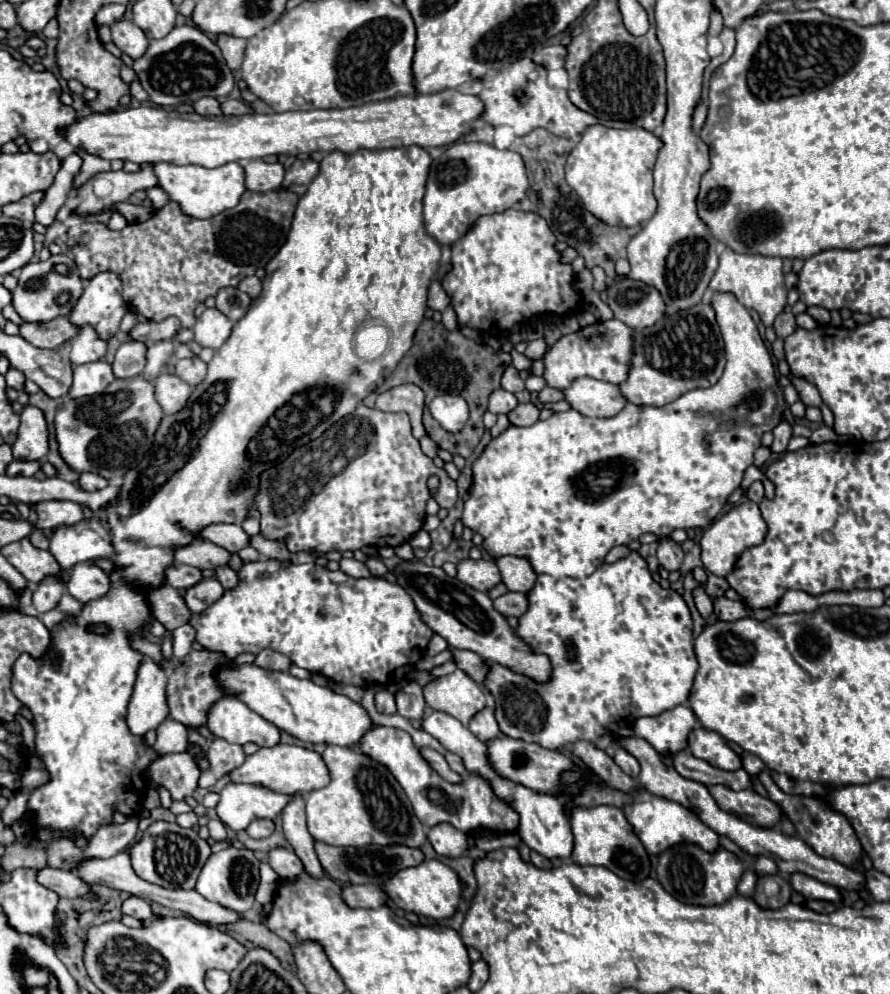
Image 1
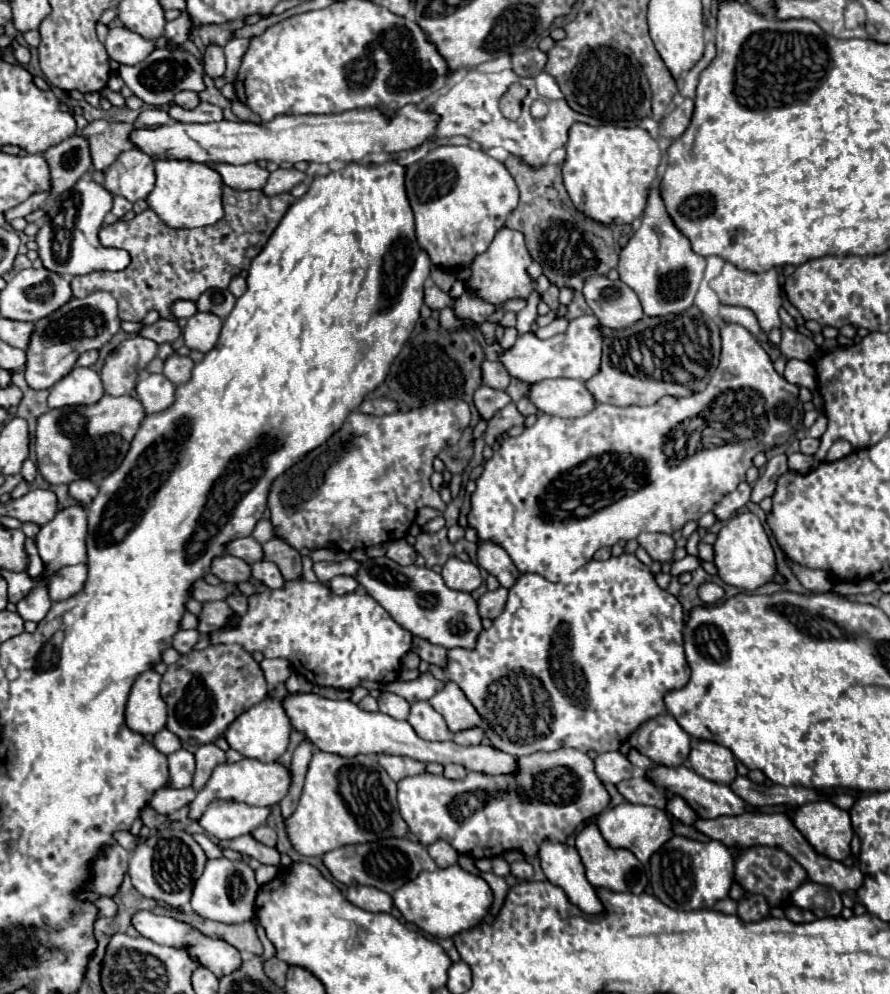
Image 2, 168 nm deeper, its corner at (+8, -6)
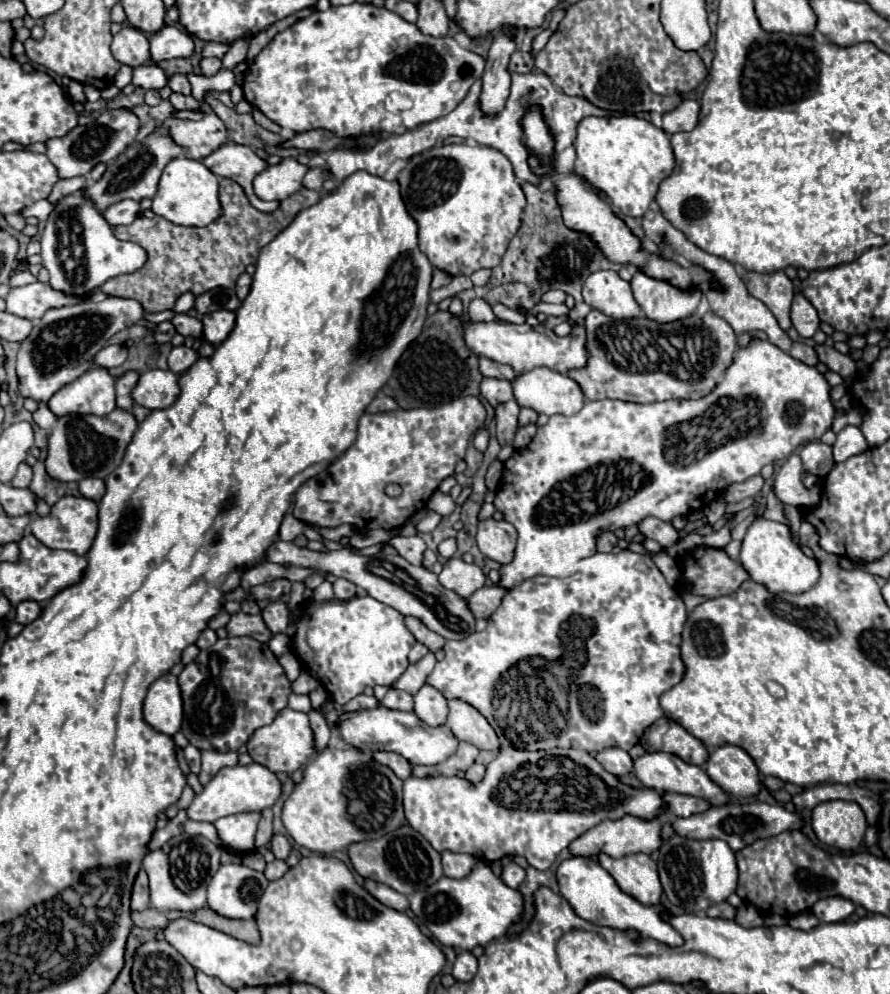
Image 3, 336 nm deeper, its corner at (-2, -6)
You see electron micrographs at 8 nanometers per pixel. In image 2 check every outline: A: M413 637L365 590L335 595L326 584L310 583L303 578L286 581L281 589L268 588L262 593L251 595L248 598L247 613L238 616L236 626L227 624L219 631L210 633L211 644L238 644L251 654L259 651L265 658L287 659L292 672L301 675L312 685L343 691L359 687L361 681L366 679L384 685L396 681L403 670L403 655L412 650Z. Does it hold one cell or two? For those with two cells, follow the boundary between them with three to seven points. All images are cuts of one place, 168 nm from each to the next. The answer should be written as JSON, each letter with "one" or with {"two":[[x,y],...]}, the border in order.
{"A":"one"}

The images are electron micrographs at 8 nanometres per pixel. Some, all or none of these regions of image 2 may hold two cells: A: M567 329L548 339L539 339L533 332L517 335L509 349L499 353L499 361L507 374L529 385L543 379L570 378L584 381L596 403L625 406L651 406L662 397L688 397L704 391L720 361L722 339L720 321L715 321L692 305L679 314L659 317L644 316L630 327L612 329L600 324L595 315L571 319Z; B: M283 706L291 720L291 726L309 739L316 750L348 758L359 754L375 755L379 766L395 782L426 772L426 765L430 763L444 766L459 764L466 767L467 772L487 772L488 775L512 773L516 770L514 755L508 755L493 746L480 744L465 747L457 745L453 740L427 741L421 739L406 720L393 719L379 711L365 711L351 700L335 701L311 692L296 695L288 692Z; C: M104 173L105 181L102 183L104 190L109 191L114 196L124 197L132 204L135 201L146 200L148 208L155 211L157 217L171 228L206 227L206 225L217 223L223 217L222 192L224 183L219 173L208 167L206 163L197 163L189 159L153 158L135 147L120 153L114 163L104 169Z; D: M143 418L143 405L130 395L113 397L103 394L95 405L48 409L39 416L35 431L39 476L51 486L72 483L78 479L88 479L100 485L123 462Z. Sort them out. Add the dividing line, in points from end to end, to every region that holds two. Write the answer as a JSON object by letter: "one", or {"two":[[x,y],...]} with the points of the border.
{"A":{"two":[[600,324],[597,327],[601,339],[599,366],[584,381]]},"B":{"two":[[375,755],[378,753],[401,755],[414,758],[426,764]]},"C":{"two":[[157,158],[153,165],[155,181],[153,188],[146,196],[146,200]]},"D":"one"}

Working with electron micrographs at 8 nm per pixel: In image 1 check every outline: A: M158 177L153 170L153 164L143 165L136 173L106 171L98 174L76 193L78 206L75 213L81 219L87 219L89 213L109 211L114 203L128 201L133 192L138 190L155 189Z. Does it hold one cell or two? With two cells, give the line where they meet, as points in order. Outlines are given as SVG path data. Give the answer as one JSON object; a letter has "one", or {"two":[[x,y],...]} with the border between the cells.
{"A":"one"}

